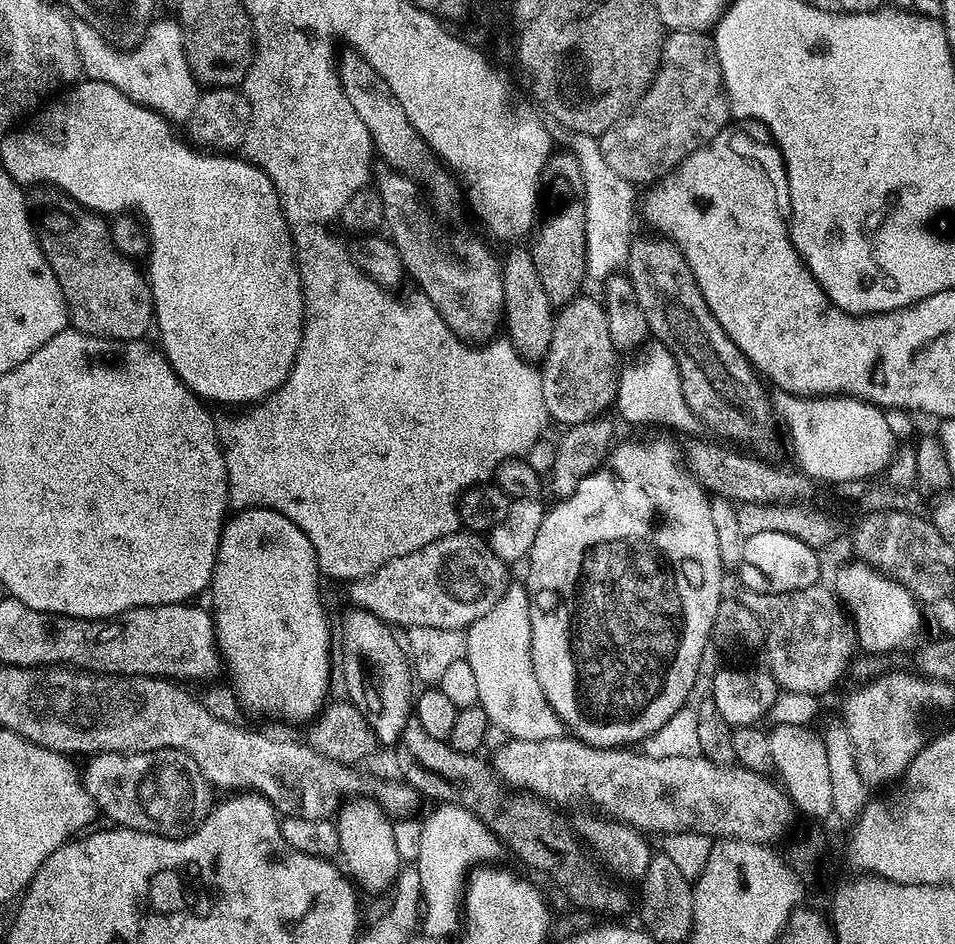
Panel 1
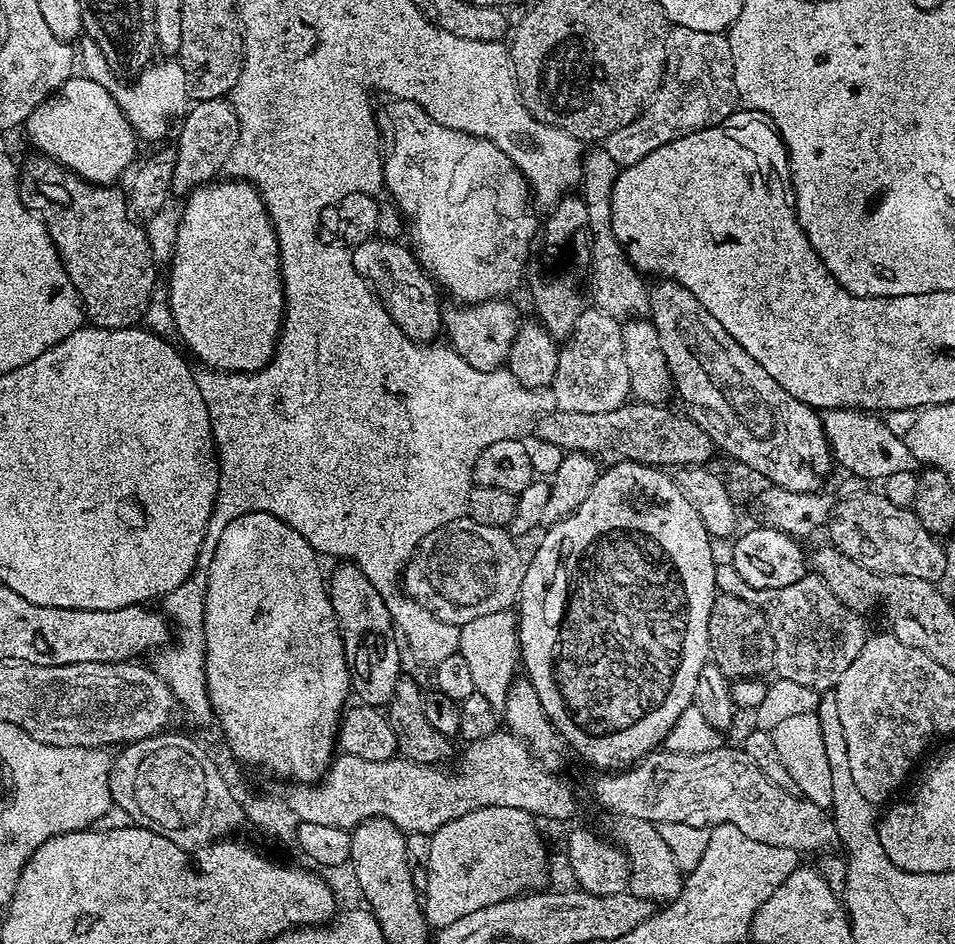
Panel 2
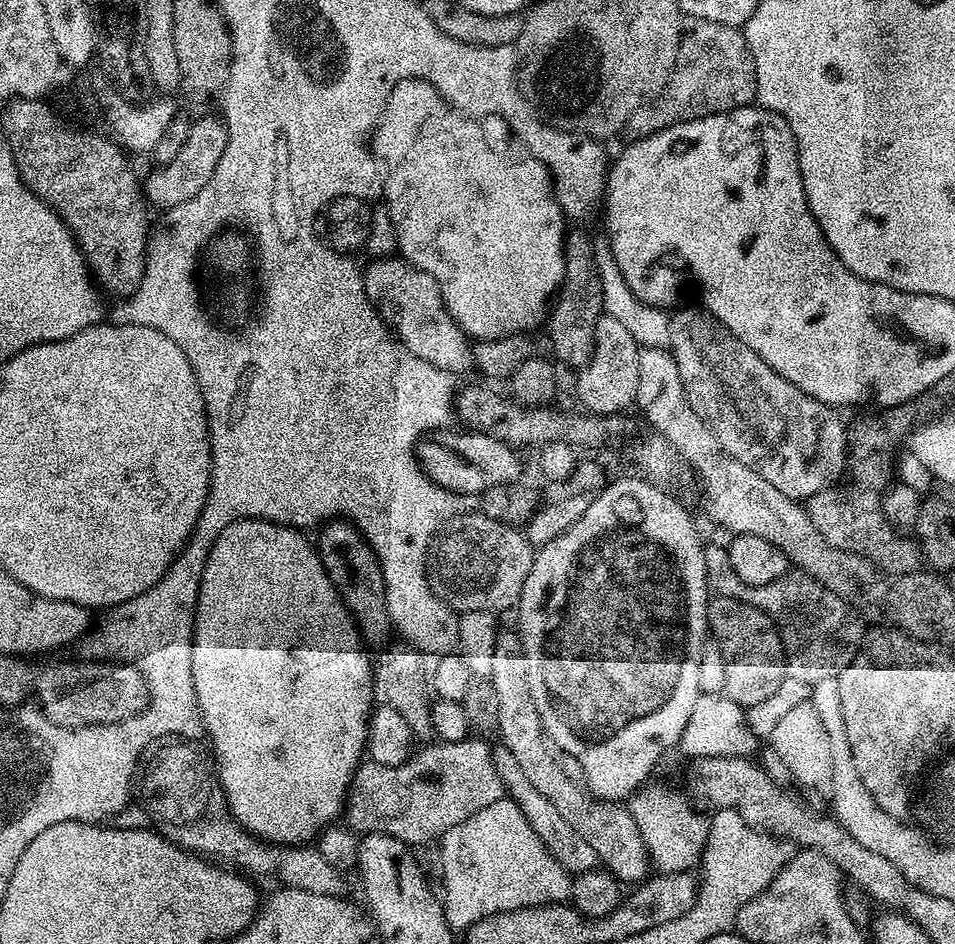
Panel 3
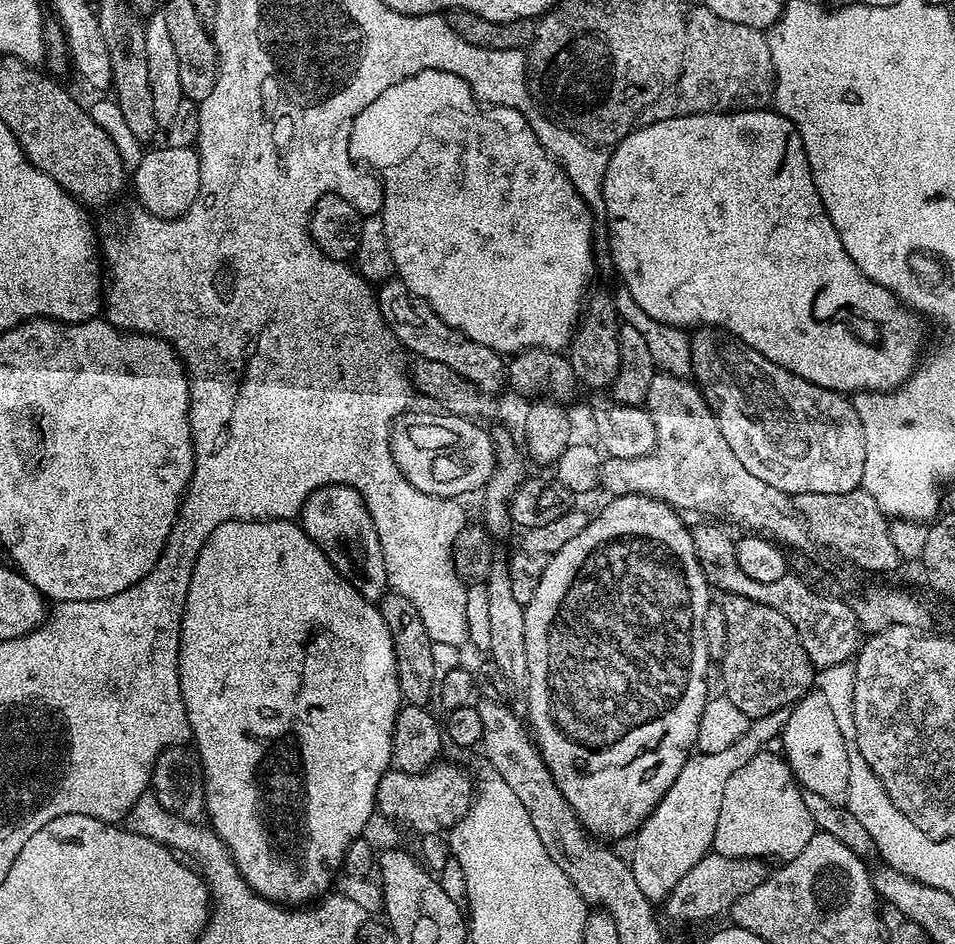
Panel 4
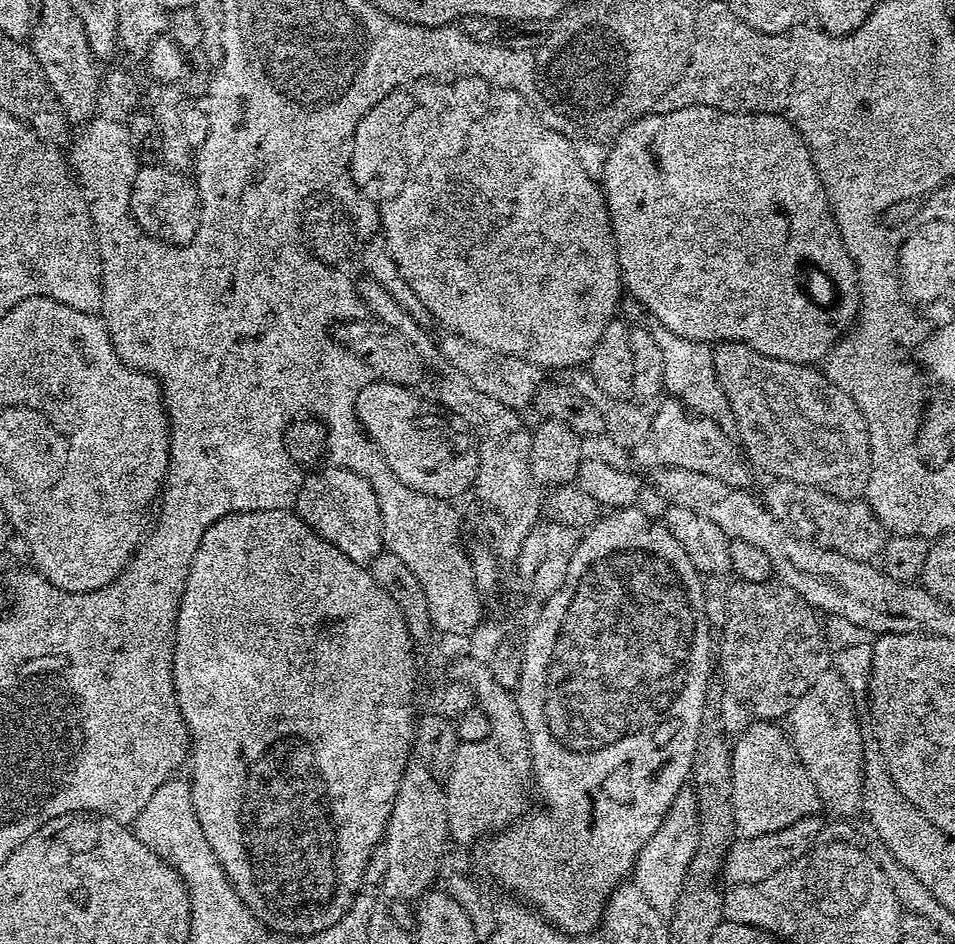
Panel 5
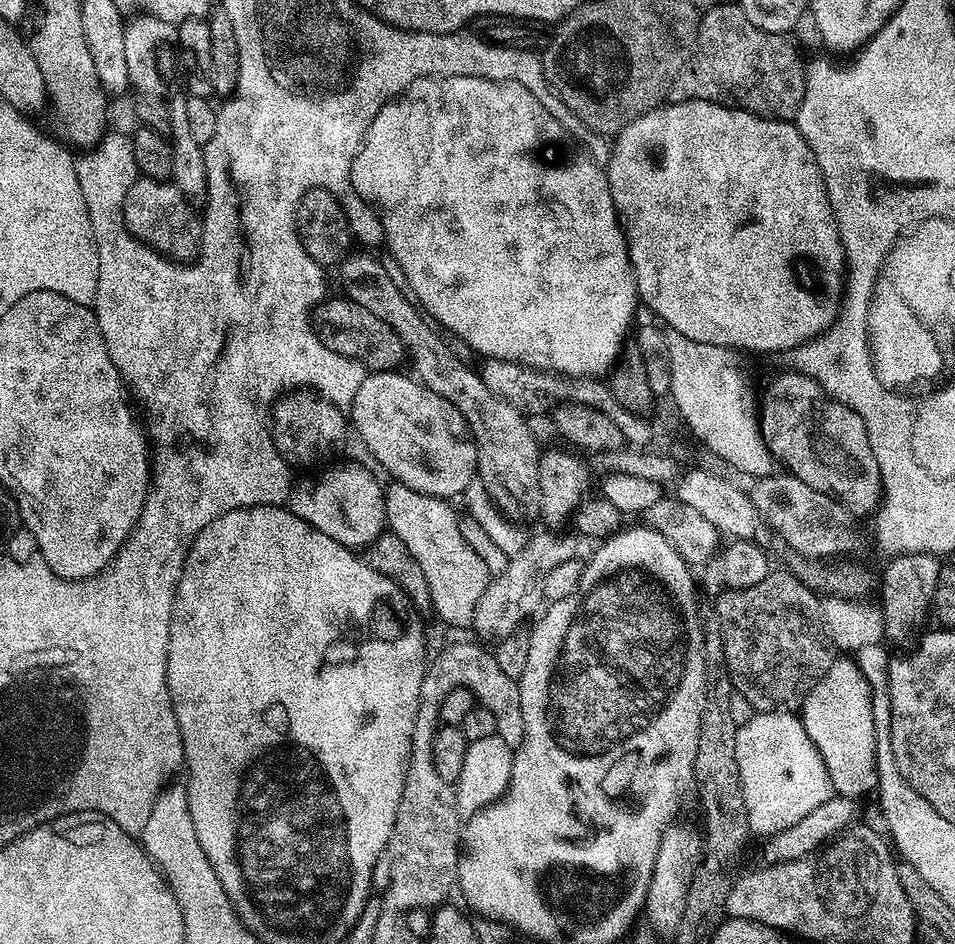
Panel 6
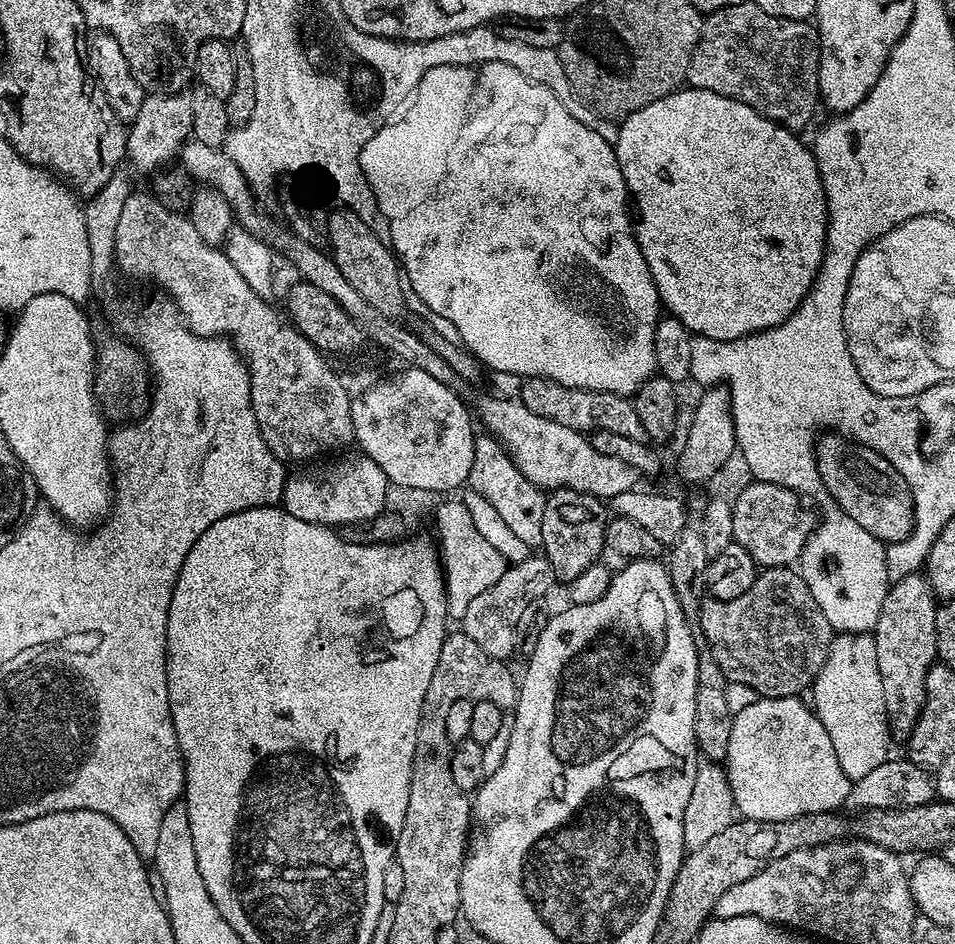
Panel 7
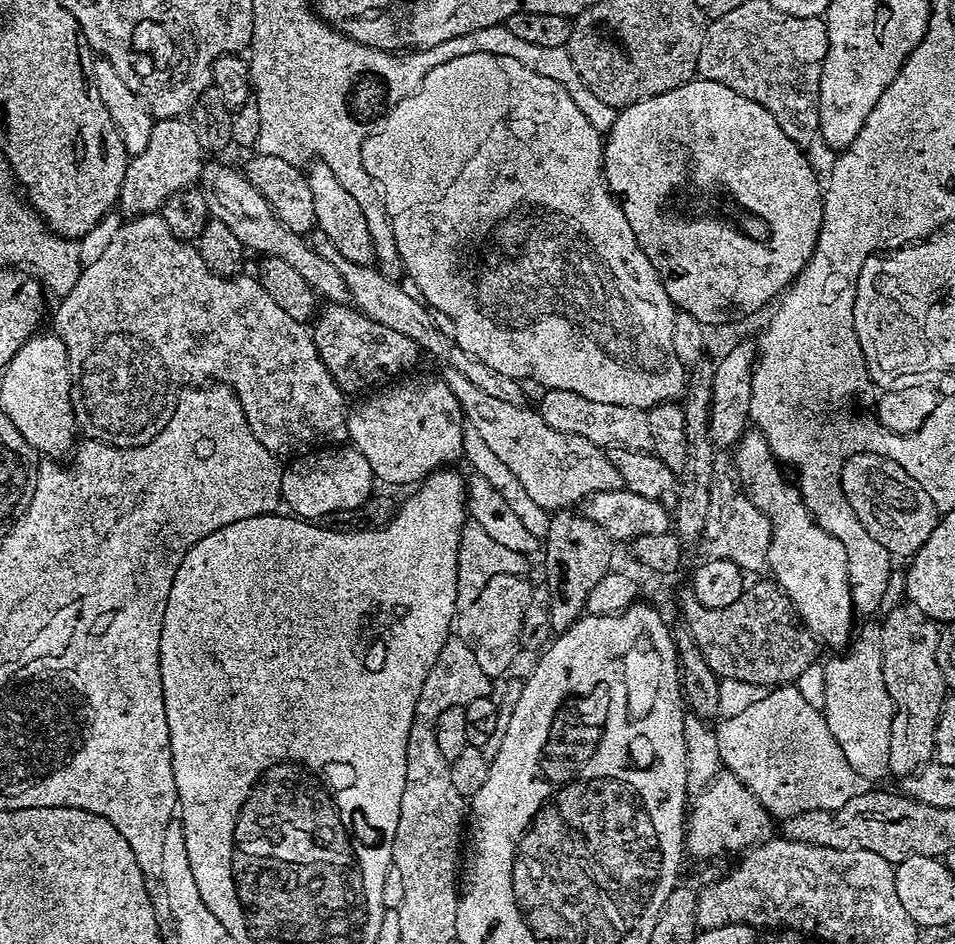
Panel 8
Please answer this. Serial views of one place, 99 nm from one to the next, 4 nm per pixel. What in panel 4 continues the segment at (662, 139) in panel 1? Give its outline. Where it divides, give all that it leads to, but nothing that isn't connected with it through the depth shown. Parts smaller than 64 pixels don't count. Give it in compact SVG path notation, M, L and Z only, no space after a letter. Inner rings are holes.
M697 6L688 13L688 31L686 33L686 59L680 77L676 83L663 92L646 110L642 110L639 123L641 125L662 122L679 116L693 116L703 112L746 112L760 110L771 105L774 100L776 75L770 58L768 37L759 28L738 26L738 22L726 22L726 18L718 18L710 9Z

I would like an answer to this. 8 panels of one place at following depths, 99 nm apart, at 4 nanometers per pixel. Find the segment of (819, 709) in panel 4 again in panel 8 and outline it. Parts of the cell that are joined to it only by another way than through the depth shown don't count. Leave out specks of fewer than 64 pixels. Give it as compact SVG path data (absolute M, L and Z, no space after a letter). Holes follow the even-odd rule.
M868 624L832 661L824 664L825 690L822 701L824 717L828 719L836 741L842 746L851 764L870 782L888 772L890 762L890 726L896 713L884 681L880 624Z

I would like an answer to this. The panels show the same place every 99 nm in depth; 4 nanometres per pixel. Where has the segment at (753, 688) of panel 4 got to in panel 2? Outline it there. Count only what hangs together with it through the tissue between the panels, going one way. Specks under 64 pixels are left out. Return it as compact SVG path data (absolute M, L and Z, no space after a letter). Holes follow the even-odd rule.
M720 594L713 599L712 605L710 606L710 622L708 623L708 651L711 659L714 661L714 664L720 667L722 674L728 676L729 680L732 682L738 680L755 680L757 678L767 677L767 672L771 673L776 667L776 647L774 646L774 634L770 634L770 626L766 622L766 618L762 614L762 610L757 604L751 604L750 602L746 602L737 596L726 596Z

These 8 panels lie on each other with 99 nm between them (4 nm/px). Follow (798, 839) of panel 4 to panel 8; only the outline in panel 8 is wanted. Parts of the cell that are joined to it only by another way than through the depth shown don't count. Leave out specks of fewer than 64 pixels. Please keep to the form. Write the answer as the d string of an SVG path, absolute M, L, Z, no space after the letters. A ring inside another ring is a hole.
M776 686L766 694L766 698L762 698L758 702L754 702L754 706L749 706L747 710L742 710L742 714L734 714L733 716L723 717L719 721L720 728L715 729L716 737L718 738L718 750L720 751L721 761L731 771L735 772L773 813L782 812L783 817L789 818L795 816L798 812L806 810L838 810L838 806L846 806L846 802L850 802L850 798L854 798L858 794L869 791L869 781L857 771L855 766L850 763L846 754L842 750L842 746L836 741L828 719L824 717L823 711L817 705L811 704L802 696L796 686Z

